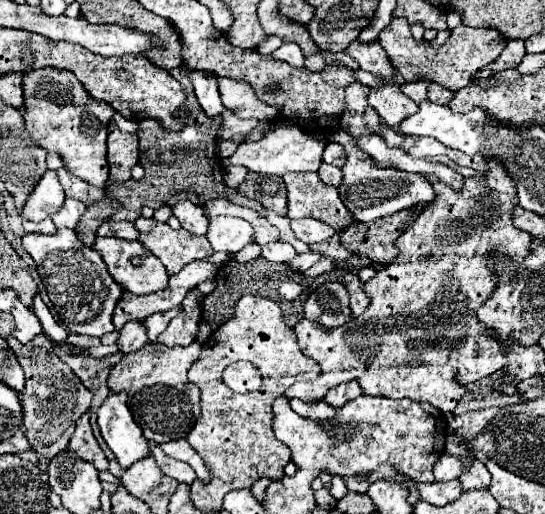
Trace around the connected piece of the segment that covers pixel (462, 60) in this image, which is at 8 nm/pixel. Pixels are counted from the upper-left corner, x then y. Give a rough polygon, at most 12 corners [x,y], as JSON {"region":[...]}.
{"region":[[393,17],[379,45],[405,81],[449,91],[497,85],[475,73],[507,39],[459,25],[435,51]]}

